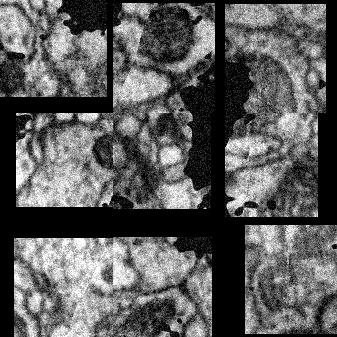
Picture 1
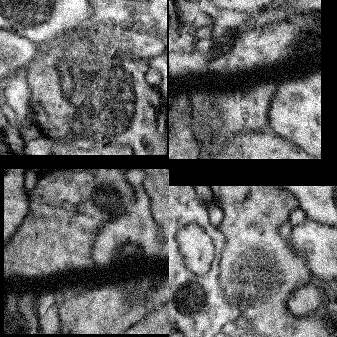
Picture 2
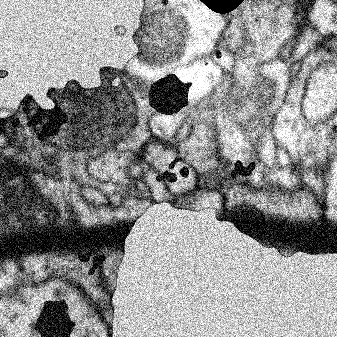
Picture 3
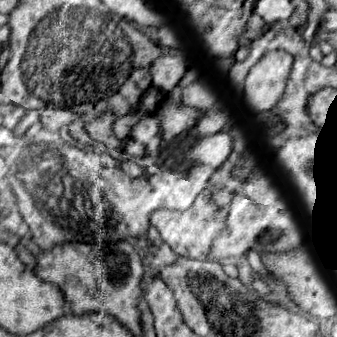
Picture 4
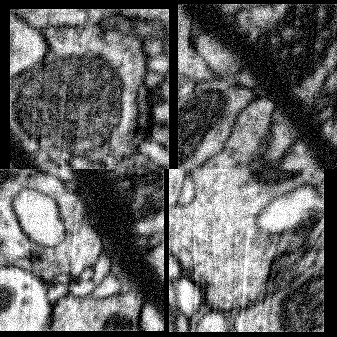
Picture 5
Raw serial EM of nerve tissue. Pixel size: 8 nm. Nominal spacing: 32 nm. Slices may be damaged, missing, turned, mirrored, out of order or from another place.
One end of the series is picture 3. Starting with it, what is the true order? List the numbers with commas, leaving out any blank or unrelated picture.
3, 5, 4, 1, 2

